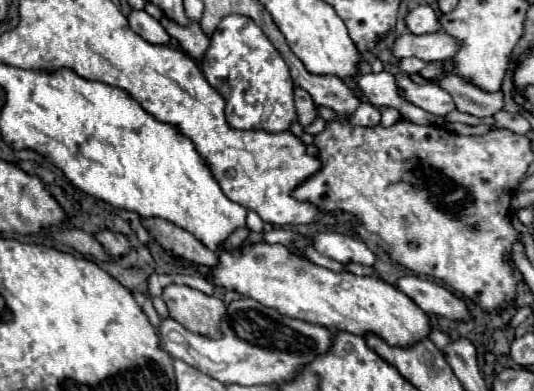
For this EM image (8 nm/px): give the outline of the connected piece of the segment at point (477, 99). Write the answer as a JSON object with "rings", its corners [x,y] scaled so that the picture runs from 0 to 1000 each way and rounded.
{"rings":[[[773,187],[766,197],[781,217],[815,212],[815,217],[830,223],[833,233],[841,233],[863,289],[882,289],[882,294],[893,294],[893,299],[919,299],[931,284],[938,284],[942,269],[946,269],[938,233],[908,238],[904,228],[893,228],[893,217],[886,217],[886,207],[871,207],[871,197],[856,197],[856,192],[845,192],[845,187],[833,192],[830,202],[796,202],[785,187]]]}

